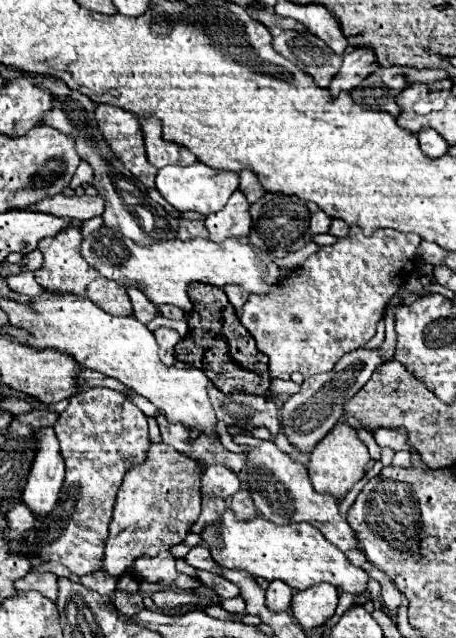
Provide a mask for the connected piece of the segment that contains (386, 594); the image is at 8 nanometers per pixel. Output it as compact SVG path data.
M367 567L367 575L369 575L371 579L375 579L375 581L381 583L381 603L383 603L383 609L385 609L385 613L389 613L391 617L395 617L395 613L397 613L397 609L399 609L399 605L401 605L401 599L403 599L401 591L397 591L395 583L393 583L385 573L381 573L381 571L375 569L375 567Z

